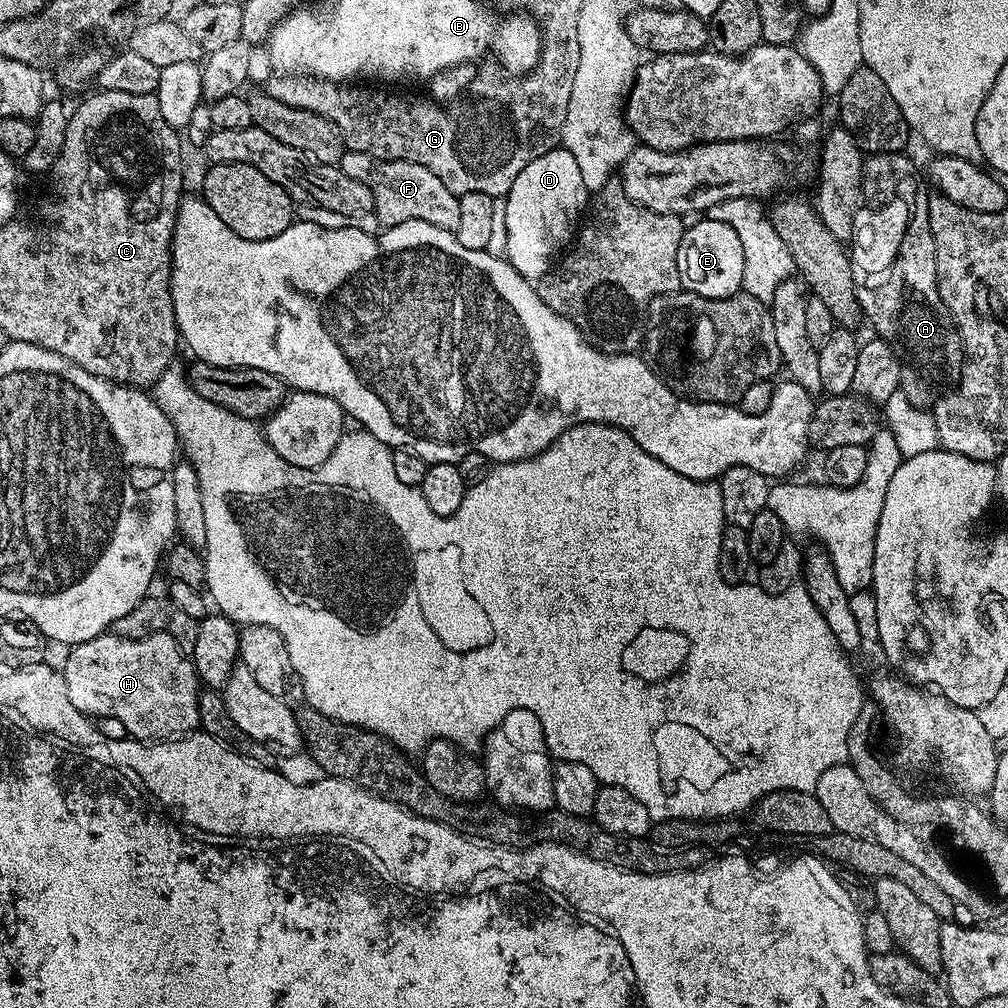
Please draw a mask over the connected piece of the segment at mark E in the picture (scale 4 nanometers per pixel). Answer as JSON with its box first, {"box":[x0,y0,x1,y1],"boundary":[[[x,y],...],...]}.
{"box":[678,218,744,300],"boundary":[[[700,218],[696,225],[685,227],[678,250],[680,288],[715,300],[725,300],[743,289],[744,255],[738,234],[726,222]]]}

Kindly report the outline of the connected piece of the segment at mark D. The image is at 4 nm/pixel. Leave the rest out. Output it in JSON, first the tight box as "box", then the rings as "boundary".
{"box":[502,146,589,282],"boundary":[[[563,146],[550,149],[542,158],[534,158],[534,162],[514,178],[514,186],[510,186],[502,200],[507,238],[504,249],[508,263],[522,278],[539,282],[554,267],[554,261],[565,251],[564,243],[573,239],[574,229],[589,200],[578,162],[574,162],[574,154]]]}

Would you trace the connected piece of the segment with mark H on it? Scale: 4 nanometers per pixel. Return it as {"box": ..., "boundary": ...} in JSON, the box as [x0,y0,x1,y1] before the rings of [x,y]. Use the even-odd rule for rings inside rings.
{"box":[62,634,202,742],"boundary":[[[105,634],[90,642],[82,642],[71,649],[64,660],[62,675],[70,702],[85,716],[118,718],[126,726],[129,737],[141,742],[163,742],[180,738],[201,727],[200,693],[202,681],[196,665],[178,646],[170,634],[154,634],[141,640],[127,640],[115,634]]]}

